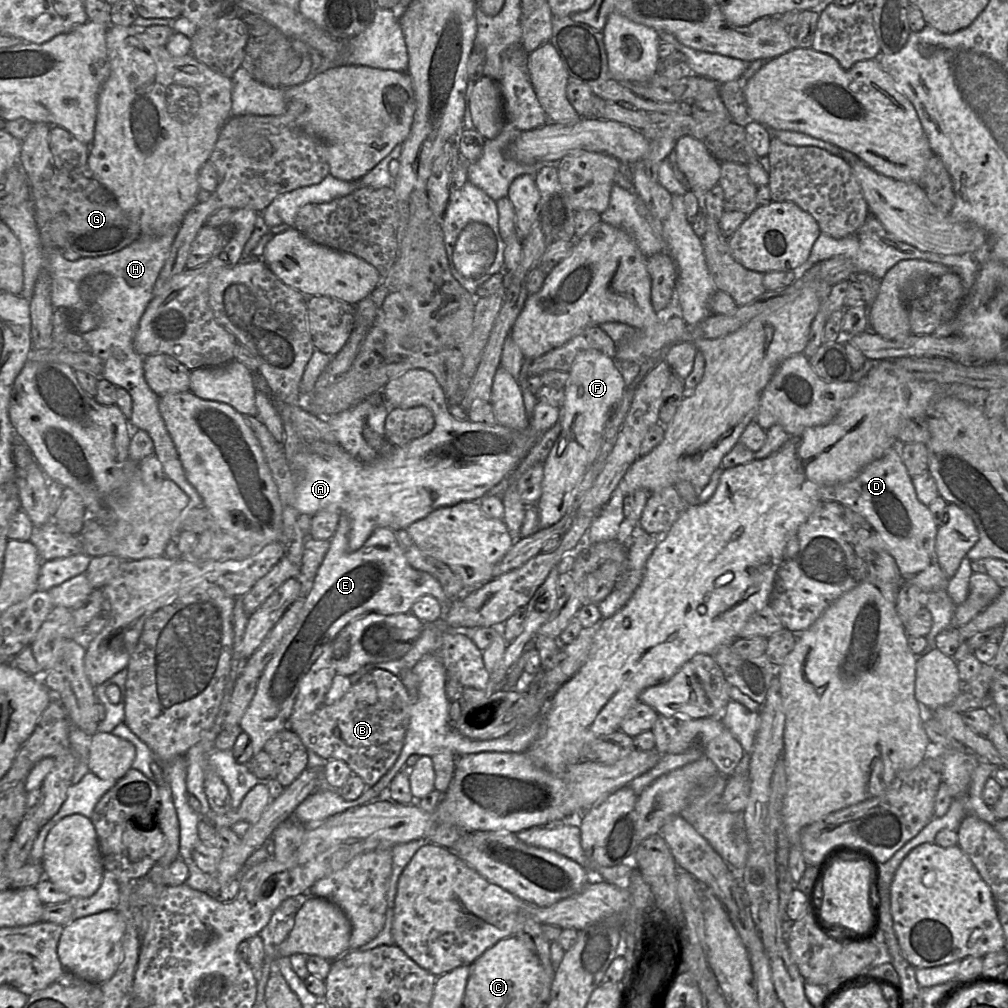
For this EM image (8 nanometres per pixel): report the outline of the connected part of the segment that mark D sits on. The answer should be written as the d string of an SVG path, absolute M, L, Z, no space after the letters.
M898 446L889 448L854 479L821 488L820 500L839 502L868 521L895 559L902 583L916 585L926 594L947 591L949 578L940 567L935 550L938 525L929 507L917 498L912 477L901 459Z

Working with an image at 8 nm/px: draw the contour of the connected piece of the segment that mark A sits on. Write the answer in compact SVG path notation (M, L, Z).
M413 369L404 374L397 376L395 379L388 381L381 390L383 402L386 403L388 408L395 409L409 409L417 406L426 406L430 409L434 417L434 428L431 432L425 436L413 440L404 446L394 446L393 449L385 456L378 457L376 460L370 463L363 463L350 455L344 450L338 443L328 443L324 441L314 441L310 443L303 443L302 448L294 455L291 460L292 467L301 475L301 479L297 482L295 487L294 507L298 513L306 514L310 517L323 510L337 510L340 513L346 514L351 521L351 528L348 537L348 545L351 551L359 550L371 536L371 534L380 527L387 527L393 531L406 531L407 527L412 523L425 518L434 510L453 506L462 501L478 501L480 498L490 491L496 484L498 484L505 476L512 472L519 463L527 456L530 449L536 444L540 436L546 432L549 428L555 425L559 421L560 410L558 407L545 404L538 401L535 405L533 414L529 419L529 426L526 430L519 431L514 430L500 424L487 425L479 422L472 422L468 418L463 420L457 420L448 411L448 403L444 391L435 376L423 369Z

